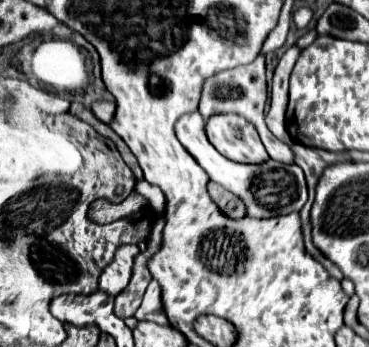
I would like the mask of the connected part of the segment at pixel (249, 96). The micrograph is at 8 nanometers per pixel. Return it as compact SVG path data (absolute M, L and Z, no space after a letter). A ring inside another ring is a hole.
M258 55L252 63L248 65L240 65L240 67L234 67L234 69L228 69L228 71L222 71L218 75L214 75L214 79L208 79L206 81L206 87L202 91L202 103L200 103L200 115L204 119L210 119L214 115L220 115L220 113L236 113L236 115L242 115L246 117L248 121L252 121L262 137L262 143L268 151L268 155L280 163L292 163L294 161L294 155L292 155L292 149L278 141L266 127L264 123L264 103L268 99L268 91L266 91L266 65L264 65L264 55Z

